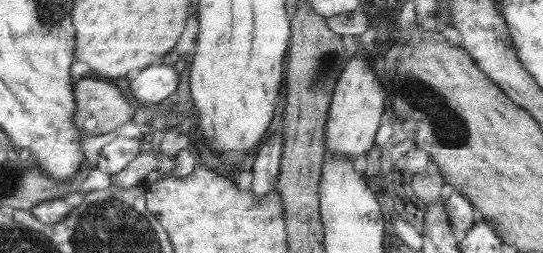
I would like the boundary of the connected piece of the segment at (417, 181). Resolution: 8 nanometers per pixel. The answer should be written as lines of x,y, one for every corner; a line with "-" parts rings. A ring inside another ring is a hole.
430,159
420,174
412,176
411,188
426,206
440,200
447,190
444,178
440,173
440,168

